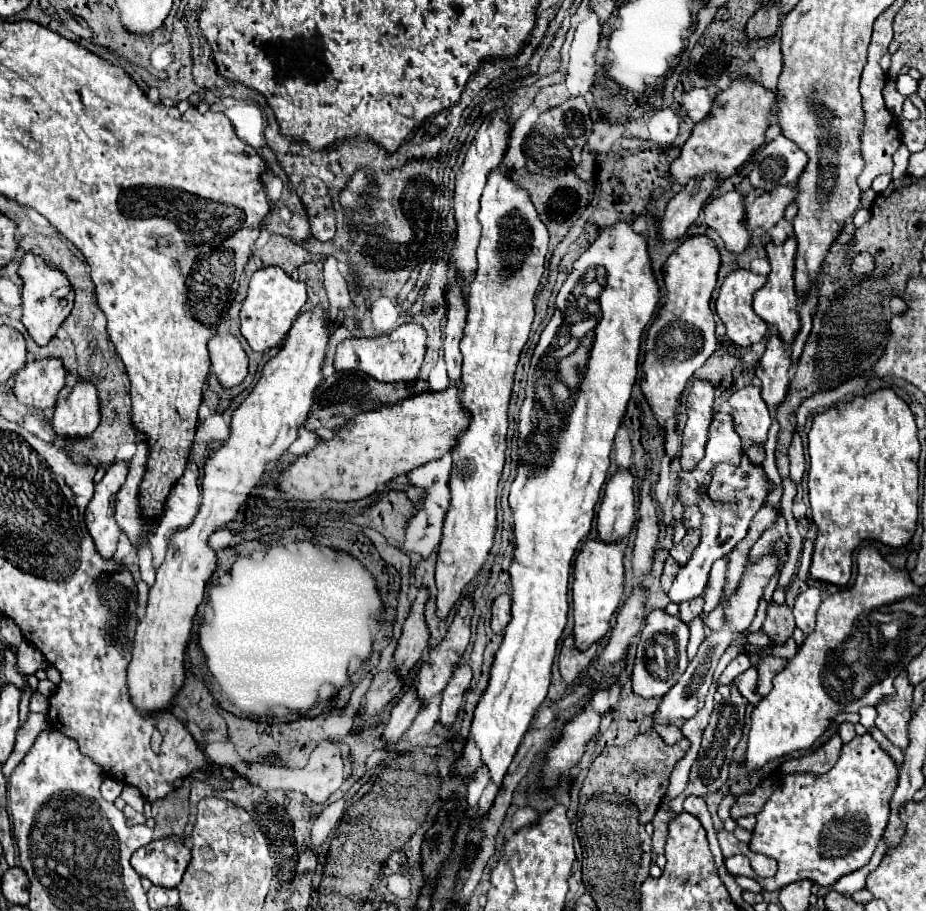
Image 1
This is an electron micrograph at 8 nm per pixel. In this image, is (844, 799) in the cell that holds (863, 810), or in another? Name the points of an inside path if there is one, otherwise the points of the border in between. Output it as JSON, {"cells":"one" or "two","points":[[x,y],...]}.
{"cells":"one","points":[[852,795]]}

